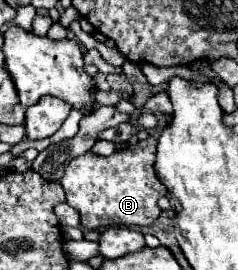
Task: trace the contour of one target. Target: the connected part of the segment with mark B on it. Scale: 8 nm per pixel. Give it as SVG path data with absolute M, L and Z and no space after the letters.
M148 136L146 140L138 140L128 144L128 148L114 152L112 156L98 156L94 152L86 152L78 158L74 158L64 176L60 178L60 184L66 192L66 202L80 212L80 222L88 230L100 230L108 226L150 226L158 214L158 198L166 196L164 184L156 178L154 172L154 154L156 154L156 138Z

